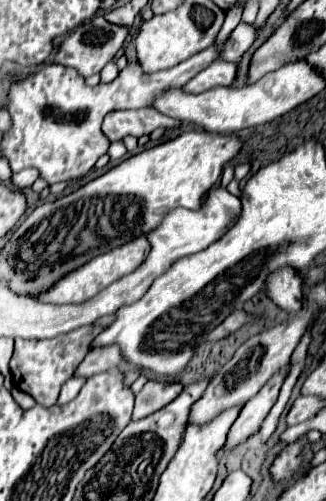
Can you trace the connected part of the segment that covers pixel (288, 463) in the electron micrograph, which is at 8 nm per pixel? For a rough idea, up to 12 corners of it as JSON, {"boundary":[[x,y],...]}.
{"boundary":[[301,441],[281,451],[271,465],[275,481],[287,479],[301,465]]}

